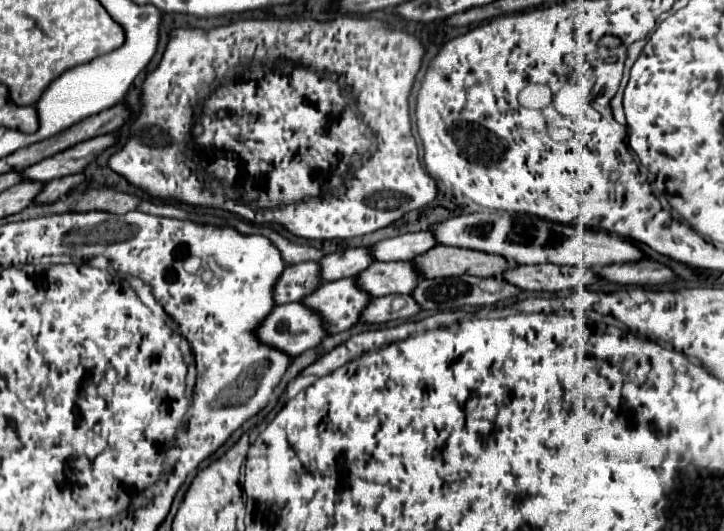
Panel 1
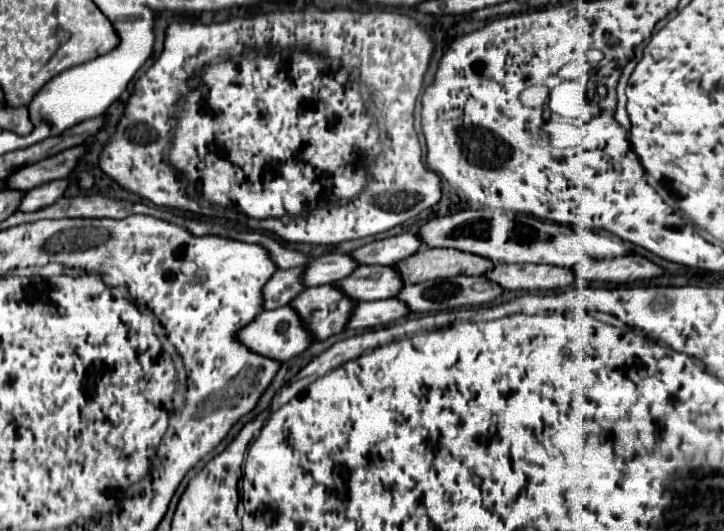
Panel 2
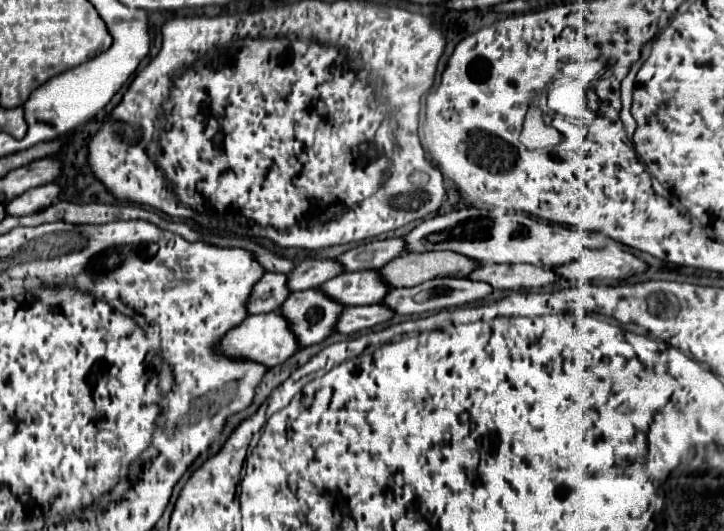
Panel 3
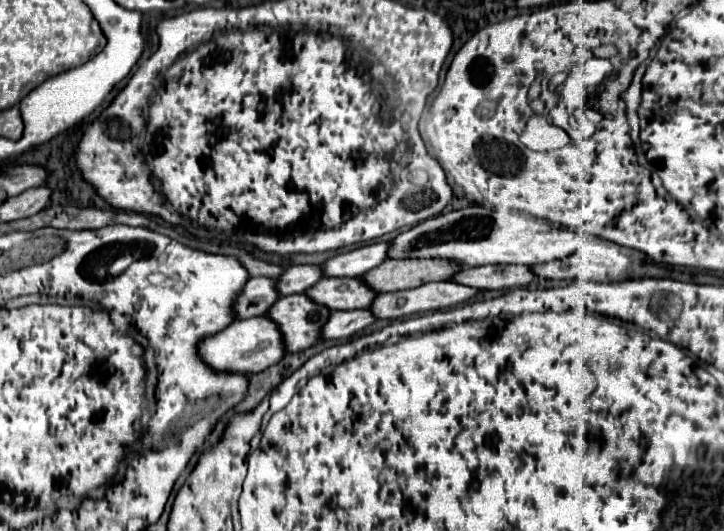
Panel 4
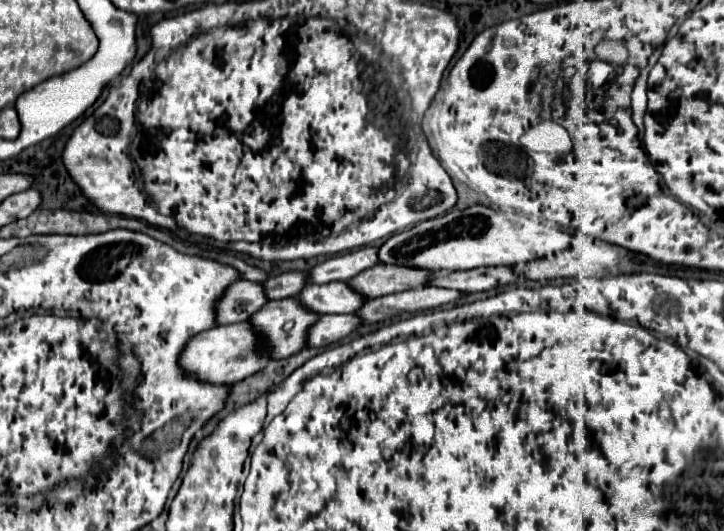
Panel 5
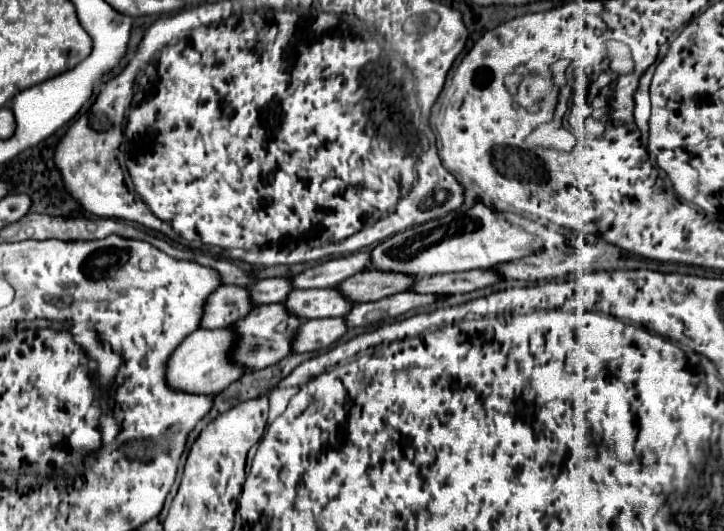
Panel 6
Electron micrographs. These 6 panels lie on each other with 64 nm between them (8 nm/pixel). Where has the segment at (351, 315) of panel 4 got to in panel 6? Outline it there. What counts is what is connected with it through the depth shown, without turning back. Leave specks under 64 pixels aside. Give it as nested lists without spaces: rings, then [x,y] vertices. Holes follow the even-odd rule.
[[[322,318],[322,320],[306,320],[298,326],[292,342],[294,354],[324,350],[334,344],[346,332],[346,324],[342,318]]]

